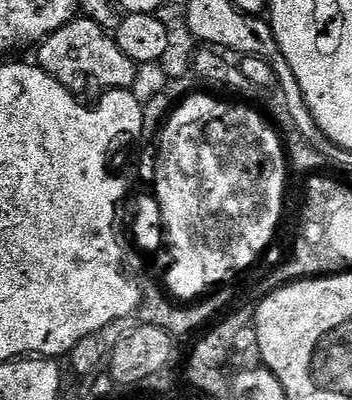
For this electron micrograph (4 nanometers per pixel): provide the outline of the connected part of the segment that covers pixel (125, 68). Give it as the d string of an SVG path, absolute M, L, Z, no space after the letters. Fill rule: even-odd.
M76 18L69 21L61 30L49 34L38 45L37 51L38 67L46 68L54 80L63 80L67 75L88 76L96 80L103 90L131 90L136 87L137 66L117 46L114 35L92 19Z

